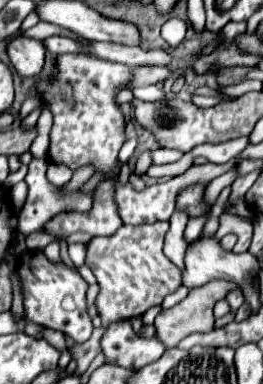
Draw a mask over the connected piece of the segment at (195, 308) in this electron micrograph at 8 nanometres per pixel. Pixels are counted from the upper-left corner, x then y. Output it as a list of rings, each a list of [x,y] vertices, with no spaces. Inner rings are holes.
[[[211,280],[207,282],[205,286],[201,288],[193,288],[185,300],[181,300],[177,306],[169,308],[169,310],[161,310],[159,316],[155,318],[155,328],[157,328],[157,338],[163,340],[163,344],[167,348],[171,346],[177,346],[179,340],[183,340],[185,336],[193,334],[193,332],[207,332],[213,328],[213,306],[217,300],[223,300],[229,292],[237,290],[239,286],[233,284],[233,282],[227,282],[227,280]]]

